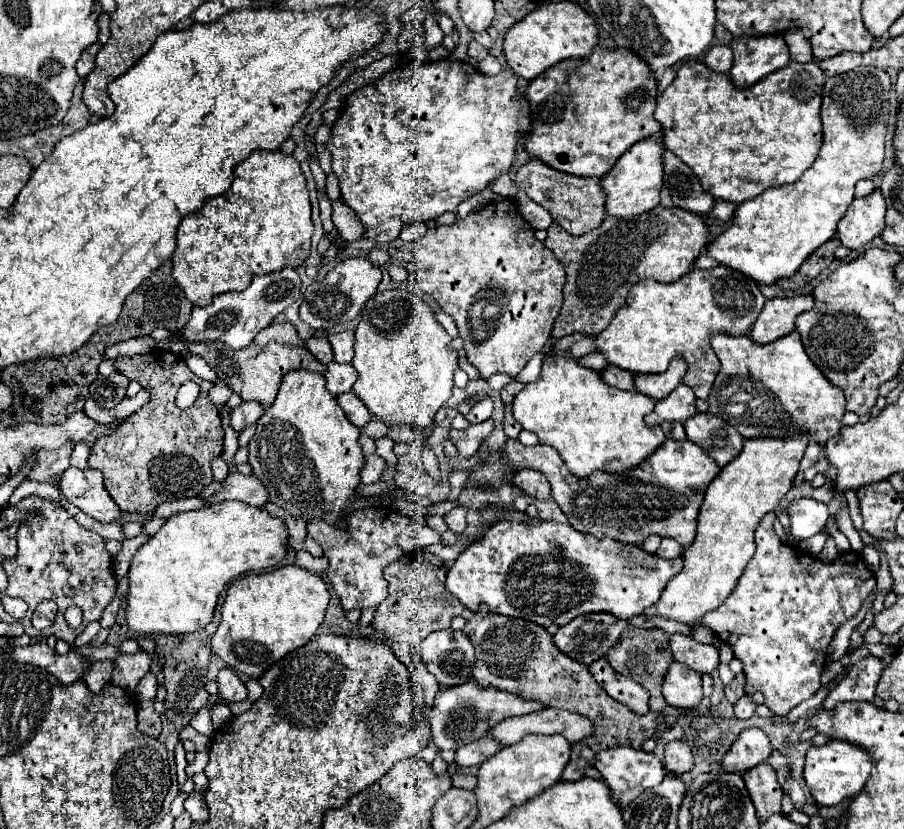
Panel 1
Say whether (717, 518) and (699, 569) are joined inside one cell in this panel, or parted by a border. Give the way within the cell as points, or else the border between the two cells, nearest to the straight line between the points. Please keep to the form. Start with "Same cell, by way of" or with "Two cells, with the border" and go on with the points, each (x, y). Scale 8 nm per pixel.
Same cell, by way of (708, 542)

